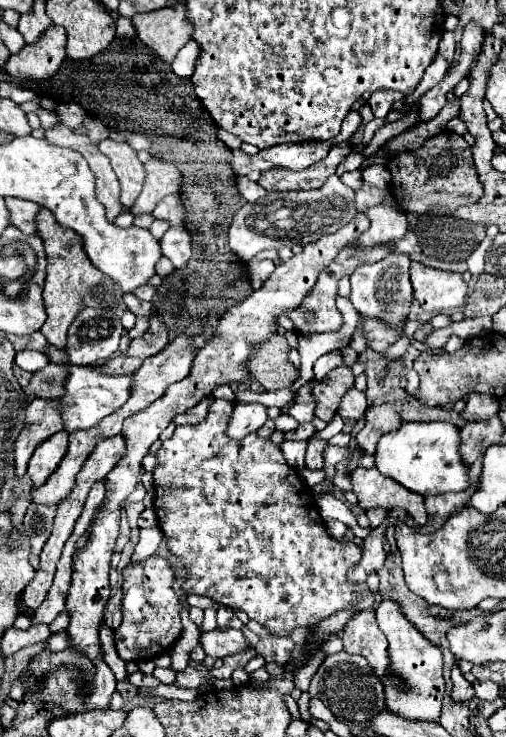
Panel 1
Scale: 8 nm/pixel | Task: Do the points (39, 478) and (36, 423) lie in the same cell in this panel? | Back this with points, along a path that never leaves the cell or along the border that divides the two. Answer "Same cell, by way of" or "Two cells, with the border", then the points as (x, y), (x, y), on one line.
Two cells, with the border (26, 473), (29, 460), (34, 451), (47, 438), (64, 429)

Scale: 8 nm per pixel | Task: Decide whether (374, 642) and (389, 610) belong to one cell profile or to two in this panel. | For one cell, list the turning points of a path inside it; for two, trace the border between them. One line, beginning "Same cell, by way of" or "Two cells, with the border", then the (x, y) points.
Two cells, with the border (375, 611), (378, 627), (381, 629), (381, 632), (384, 634), (384, 637), (387, 639), (388, 642), (389, 658), (391, 661), (391, 668), (394, 676)

